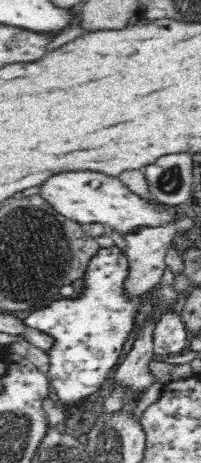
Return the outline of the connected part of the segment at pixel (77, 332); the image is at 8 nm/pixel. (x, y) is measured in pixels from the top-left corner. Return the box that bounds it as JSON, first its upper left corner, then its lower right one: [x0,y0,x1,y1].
[22,244,139,418]

